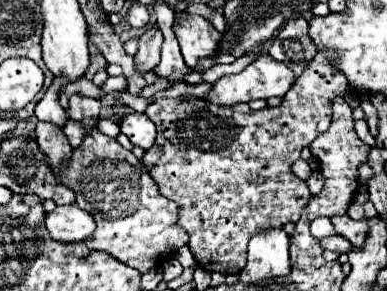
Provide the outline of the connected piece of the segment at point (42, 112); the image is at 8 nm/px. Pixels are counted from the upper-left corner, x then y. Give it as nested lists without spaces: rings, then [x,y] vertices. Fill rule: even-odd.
[[[55,79],[53,85],[45,91],[43,99],[37,103],[35,107],[35,115],[39,121],[45,121],[45,123],[51,123],[59,129],[65,127],[67,123],[67,117],[65,117],[65,111],[63,107],[59,105],[59,89],[65,85],[63,79]]]

